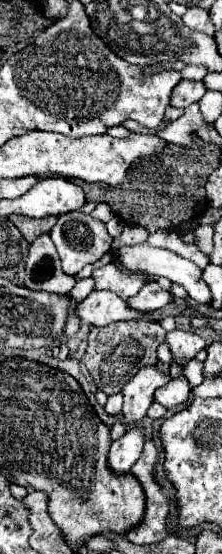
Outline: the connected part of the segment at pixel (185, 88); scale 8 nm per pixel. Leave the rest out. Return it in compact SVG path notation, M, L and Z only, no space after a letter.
M179 81L171 93L171 105L185 109L191 103L197 103L205 95L205 85L201 81Z

